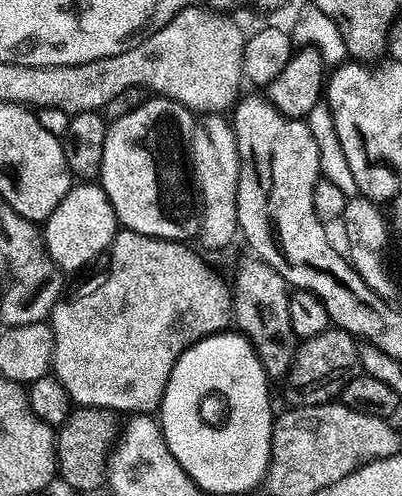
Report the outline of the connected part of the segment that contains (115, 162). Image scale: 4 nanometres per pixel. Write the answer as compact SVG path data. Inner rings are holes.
M148 98L122 118L107 125L98 183L110 198L117 221L124 228L138 234L157 236L159 240L181 242L191 241L191 236L193 239L199 233L198 200L190 187L190 160L186 155L186 130L191 129L193 123L193 113L177 100Z

